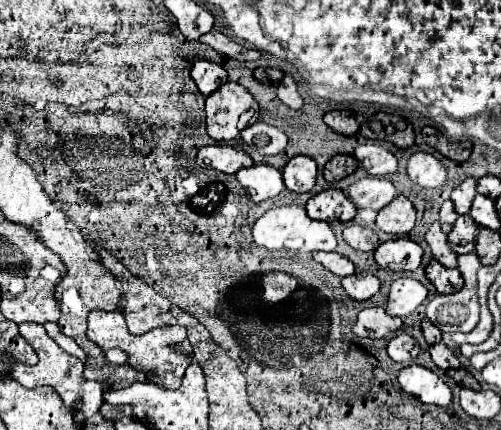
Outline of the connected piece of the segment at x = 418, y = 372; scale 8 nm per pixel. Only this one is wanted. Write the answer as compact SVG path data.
M407 365L399 373L399 383L405 393L415 395L423 403L447 407L451 403L451 389L449 385L439 379L431 369L425 369L421 365Z

